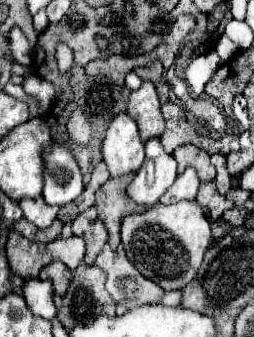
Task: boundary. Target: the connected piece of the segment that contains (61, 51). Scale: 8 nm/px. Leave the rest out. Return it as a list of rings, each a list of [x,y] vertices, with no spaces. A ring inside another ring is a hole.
[[[59,42],[55,56],[57,56],[57,64],[59,64],[61,74],[67,74],[73,66],[73,50],[65,42]]]

